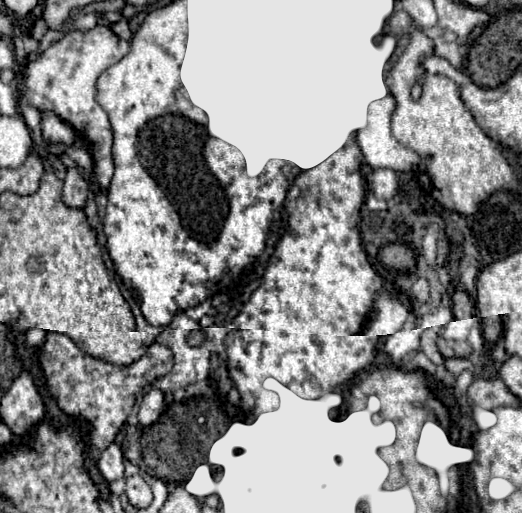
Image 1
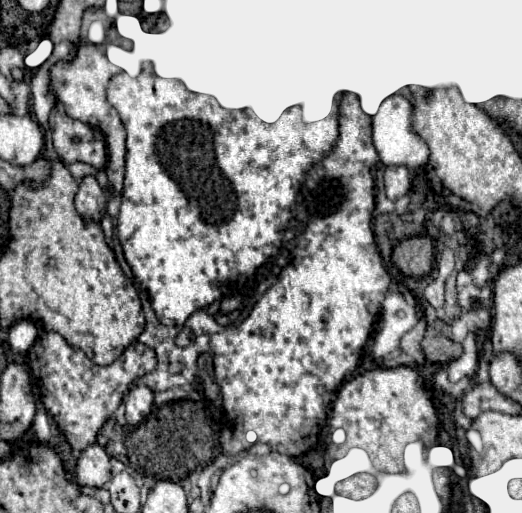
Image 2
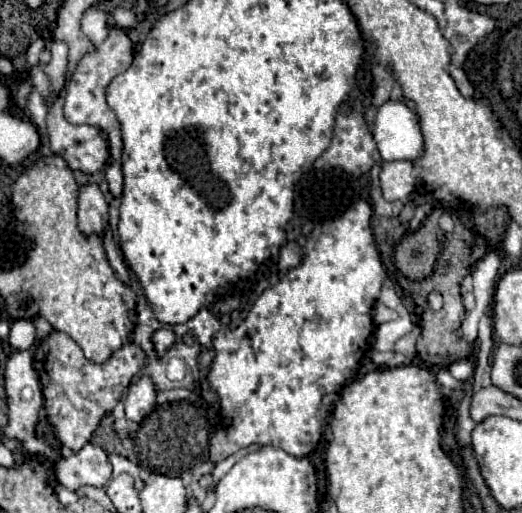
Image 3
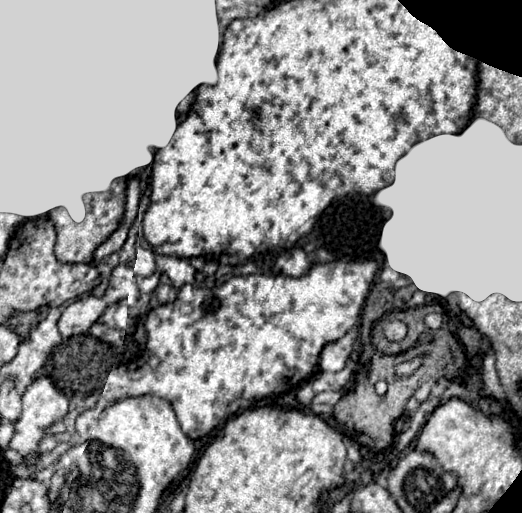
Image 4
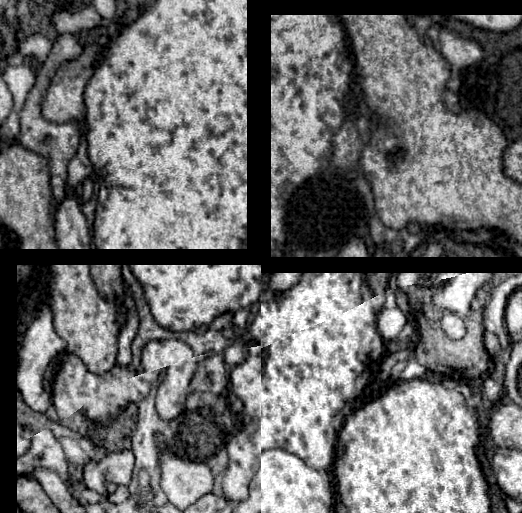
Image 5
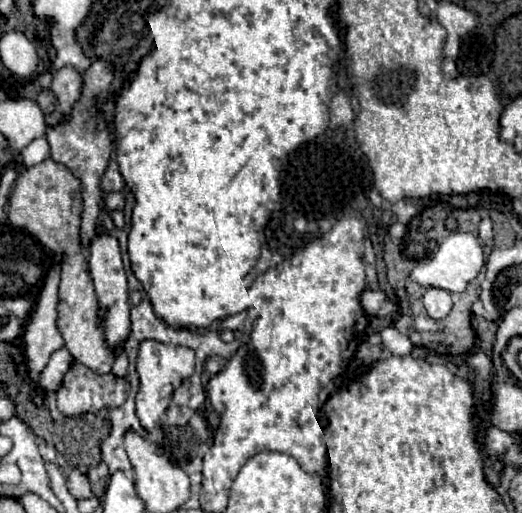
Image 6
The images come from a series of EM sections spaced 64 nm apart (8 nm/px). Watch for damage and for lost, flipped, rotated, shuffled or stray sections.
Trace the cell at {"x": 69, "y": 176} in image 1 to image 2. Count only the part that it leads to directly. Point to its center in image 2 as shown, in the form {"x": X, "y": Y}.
{"x": 90, "y": 200}

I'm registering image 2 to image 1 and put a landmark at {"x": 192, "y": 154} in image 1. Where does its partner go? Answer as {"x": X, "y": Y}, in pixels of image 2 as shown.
{"x": 206, "y": 153}

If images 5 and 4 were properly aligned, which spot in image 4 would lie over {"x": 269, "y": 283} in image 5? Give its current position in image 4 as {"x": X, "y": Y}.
{"x": 279, "y": 262}

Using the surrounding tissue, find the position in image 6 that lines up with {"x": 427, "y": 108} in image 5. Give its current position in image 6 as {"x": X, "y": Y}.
{"x": 424, "y": 74}

